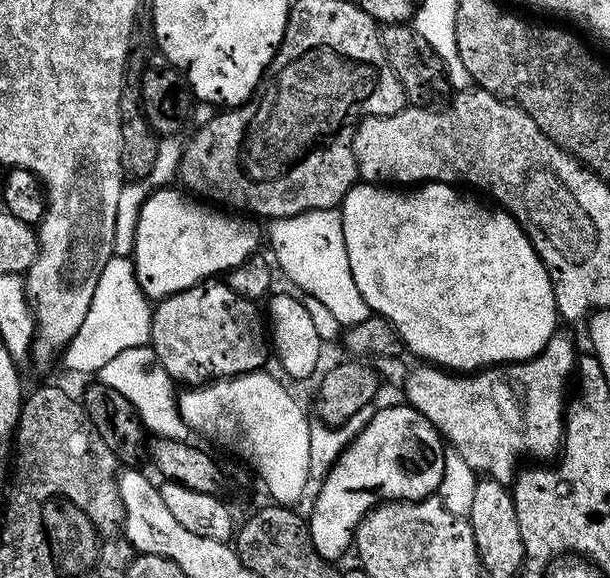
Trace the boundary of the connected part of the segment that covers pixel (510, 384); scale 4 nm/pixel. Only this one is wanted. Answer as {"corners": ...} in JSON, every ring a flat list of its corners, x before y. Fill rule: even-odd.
{"corners":[[556,335,549,339,549,343,535,357,530,357,527,361,509,361,506,365,493,365,486,369,472,371,466,375,458,371,448,371,439,368,437,365,423,363,418,366,407,377,407,397,406,404,415,409,421,415,425,415,425,419,429,419,429,423,433,423,439,431,440,437,448,446,455,448,455,453,468,465,476,474,483,477,492,477,494,481,499,481,505,486,510,486,517,476,517,470,520,468,522,457,551,457,554,458,560,452,563,444,563,423,565,420,565,398,569,393,569,385,567,389,567,380,572,380,573,374,577,369,577,352,575,353,575,345,567,337]]}

